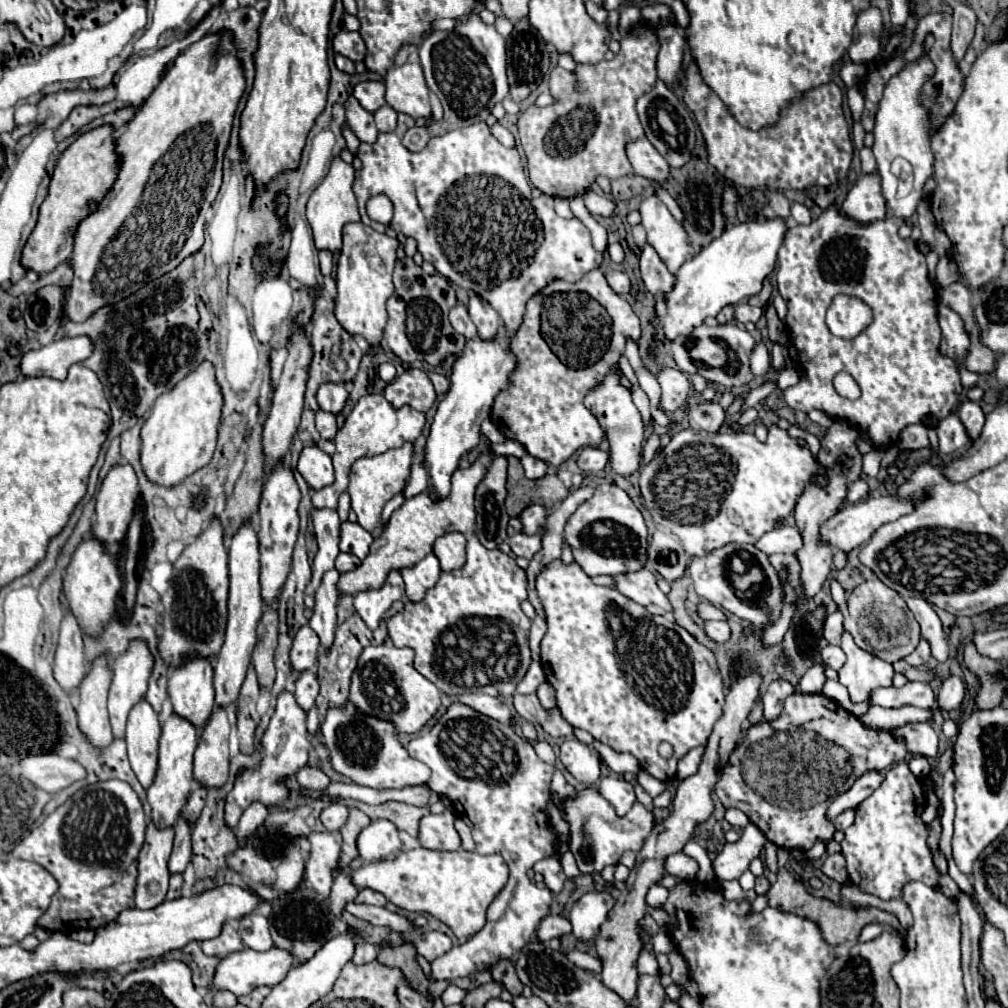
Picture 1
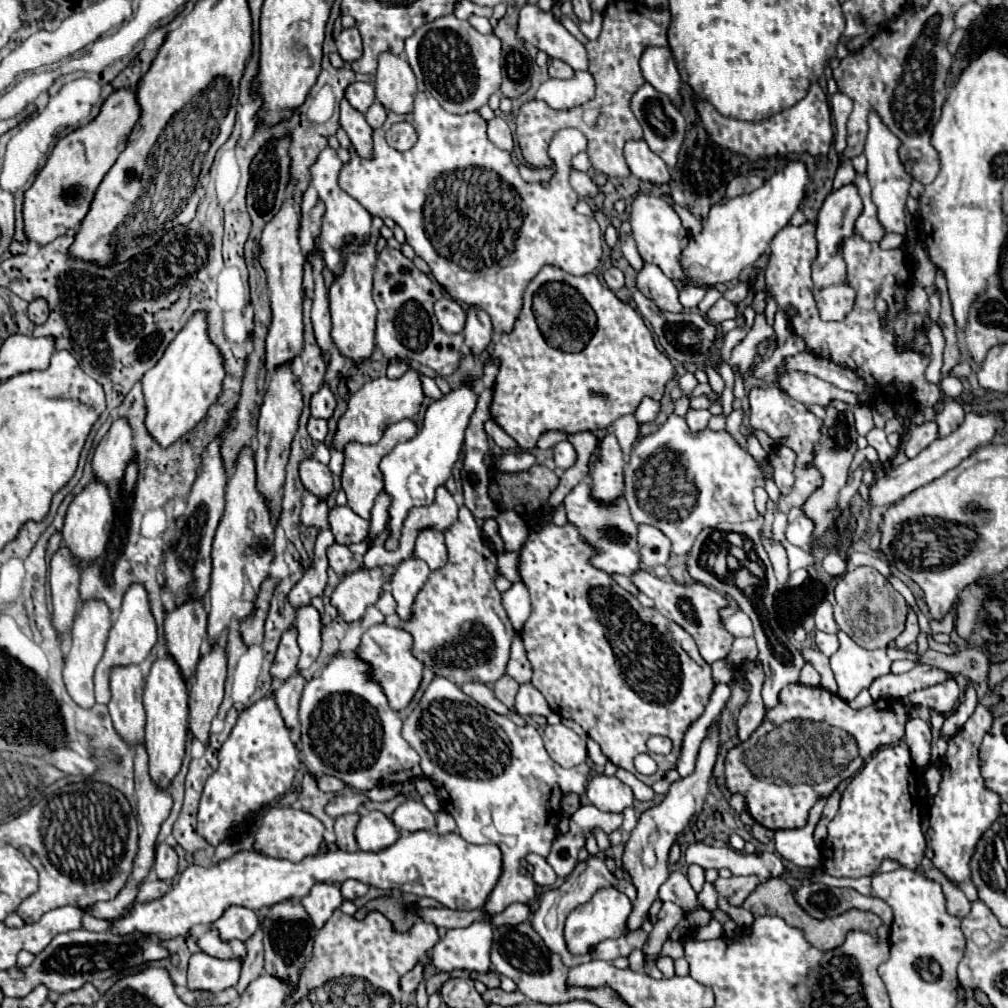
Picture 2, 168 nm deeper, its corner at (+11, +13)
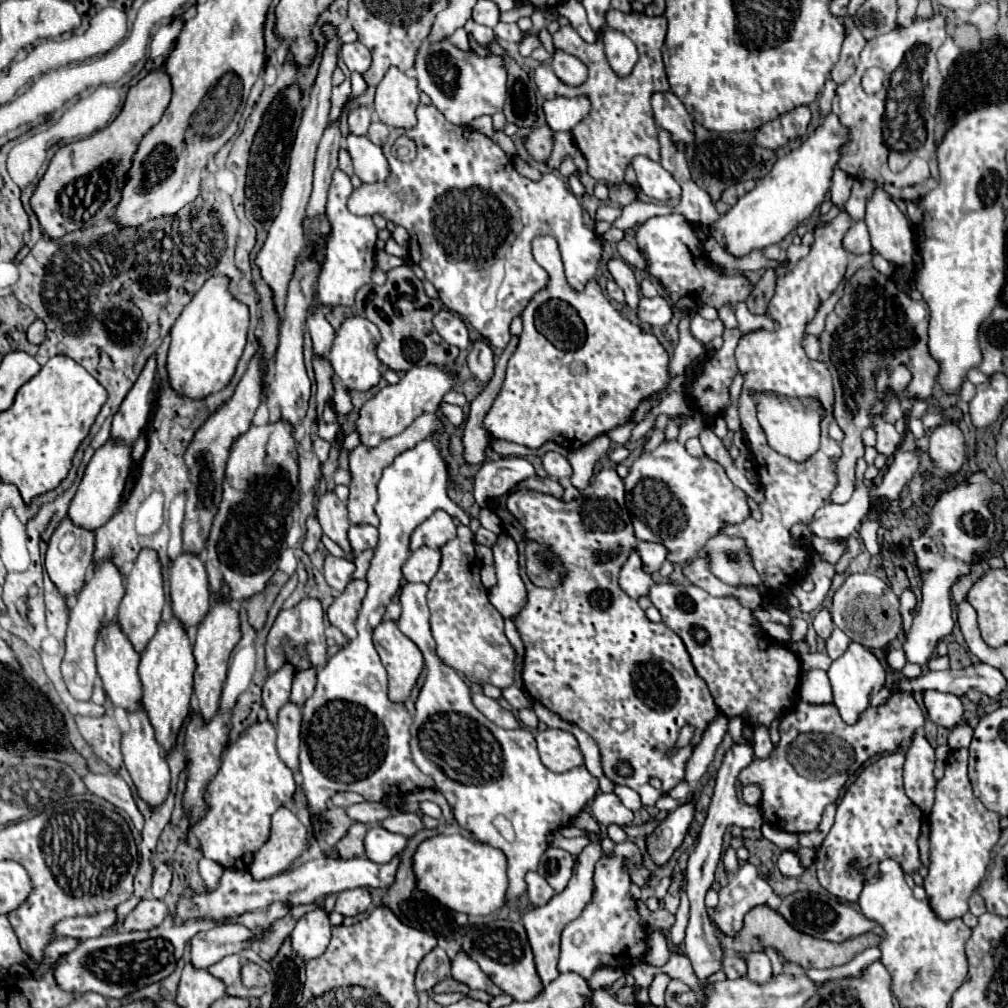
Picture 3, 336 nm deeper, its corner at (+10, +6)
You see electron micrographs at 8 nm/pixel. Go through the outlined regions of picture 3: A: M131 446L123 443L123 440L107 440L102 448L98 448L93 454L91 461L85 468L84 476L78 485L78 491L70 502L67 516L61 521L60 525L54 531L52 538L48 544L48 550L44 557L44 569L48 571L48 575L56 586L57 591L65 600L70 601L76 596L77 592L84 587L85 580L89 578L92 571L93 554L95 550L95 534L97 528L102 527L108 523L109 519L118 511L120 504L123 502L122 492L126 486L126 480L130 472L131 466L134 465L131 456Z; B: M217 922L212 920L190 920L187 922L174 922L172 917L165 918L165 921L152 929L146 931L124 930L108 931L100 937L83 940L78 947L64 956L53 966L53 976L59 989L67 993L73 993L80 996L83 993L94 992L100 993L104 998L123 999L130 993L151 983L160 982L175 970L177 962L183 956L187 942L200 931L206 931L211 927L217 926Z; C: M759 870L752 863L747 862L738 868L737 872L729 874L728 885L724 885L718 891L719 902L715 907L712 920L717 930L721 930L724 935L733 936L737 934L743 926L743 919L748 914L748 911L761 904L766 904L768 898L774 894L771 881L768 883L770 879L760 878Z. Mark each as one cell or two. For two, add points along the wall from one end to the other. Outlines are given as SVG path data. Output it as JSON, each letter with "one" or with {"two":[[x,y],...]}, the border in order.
{"A":{"two":[[66,516],[77,526],[84,527],[95,533]]},"B":"one","C":"one"}

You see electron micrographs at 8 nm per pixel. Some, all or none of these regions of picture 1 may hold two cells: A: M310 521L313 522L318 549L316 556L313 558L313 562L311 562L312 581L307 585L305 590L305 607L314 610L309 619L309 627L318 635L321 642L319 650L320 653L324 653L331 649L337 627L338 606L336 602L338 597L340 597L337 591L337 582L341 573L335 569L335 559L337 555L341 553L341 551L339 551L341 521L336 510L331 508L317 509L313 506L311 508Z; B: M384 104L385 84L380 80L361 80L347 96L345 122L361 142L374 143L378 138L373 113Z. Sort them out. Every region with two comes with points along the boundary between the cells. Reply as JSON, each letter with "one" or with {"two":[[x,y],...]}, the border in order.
{"A":{"two":[[334,568],[328,569],[323,574],[315,589],[313,594],[314,609]]},"B":{"two":[[353,93],[353,96],[372,114]]}}

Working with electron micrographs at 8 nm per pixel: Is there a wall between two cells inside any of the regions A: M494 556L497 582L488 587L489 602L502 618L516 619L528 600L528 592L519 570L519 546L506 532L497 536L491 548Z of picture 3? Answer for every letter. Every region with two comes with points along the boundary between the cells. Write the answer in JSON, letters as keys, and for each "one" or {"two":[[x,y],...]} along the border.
{"A":"one"}

